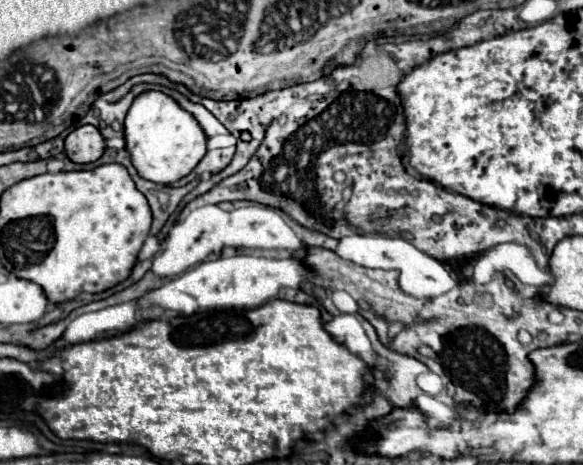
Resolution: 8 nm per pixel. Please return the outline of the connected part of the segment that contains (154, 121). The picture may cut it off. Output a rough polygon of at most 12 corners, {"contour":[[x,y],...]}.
{"contour":[[160,91],[134,99],[124,139],[138,175],[170,185],[206,155],[196,119]]}

